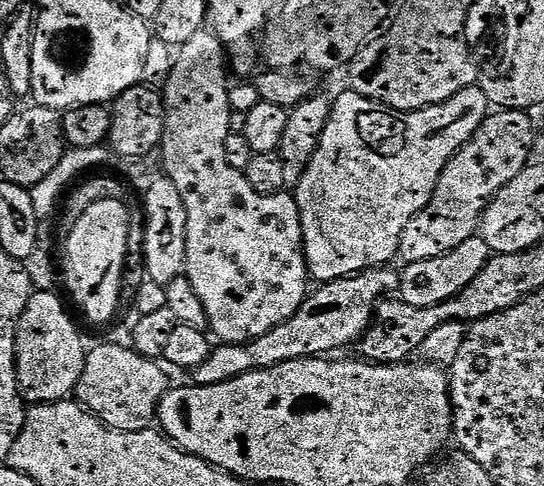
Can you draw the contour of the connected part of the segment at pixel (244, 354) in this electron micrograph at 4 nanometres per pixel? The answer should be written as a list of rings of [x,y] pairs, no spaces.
[[[388,265],[371,267],[359,275],[350,275],[346,279],[336,279],[332,283],[317,286],[300,306],[298,313],[294,313],[290,321],[270,329],[270,333],[249,343],[220,343],[213,346],[210,357],[206,357],[206,361],[196,367],[195,386],[218,385],[251,371],[261,371],[295,359],[324,357],[336,353],[332,351],[339,347],[348,347],[351,343],[353,346],[372,324],[381,300],[399,292],[400,271],[392,269]]]

